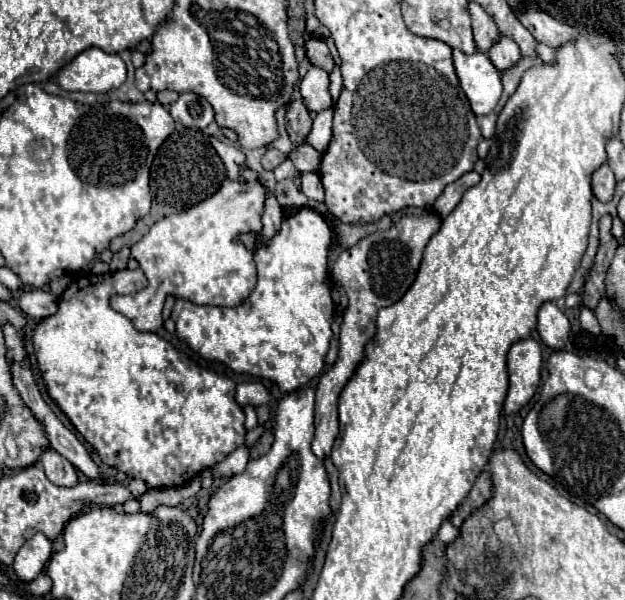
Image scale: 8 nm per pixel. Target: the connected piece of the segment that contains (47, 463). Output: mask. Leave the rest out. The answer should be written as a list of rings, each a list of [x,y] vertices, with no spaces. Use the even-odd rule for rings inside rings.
[[[46,450],[40,456],[40,466],[46,472],[48,480],[56,486],[76,486],[78,484],[76,468],[56,450]]]

